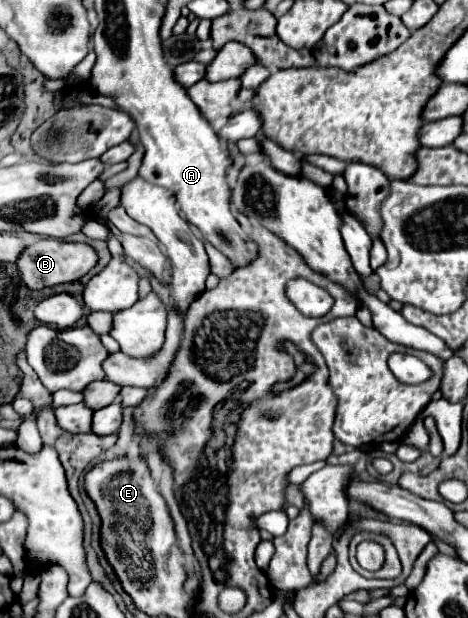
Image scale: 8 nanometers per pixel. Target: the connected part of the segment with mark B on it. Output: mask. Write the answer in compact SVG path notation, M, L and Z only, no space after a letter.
M38 239L34 243L28 243L26 249L22 249L22 257L18 257L16 261L16 269L28 289L40 291L44 287L78 281L82 275L86 275L96 265L96 261L98 257L94 249L84 243L68 243L60 239Z

